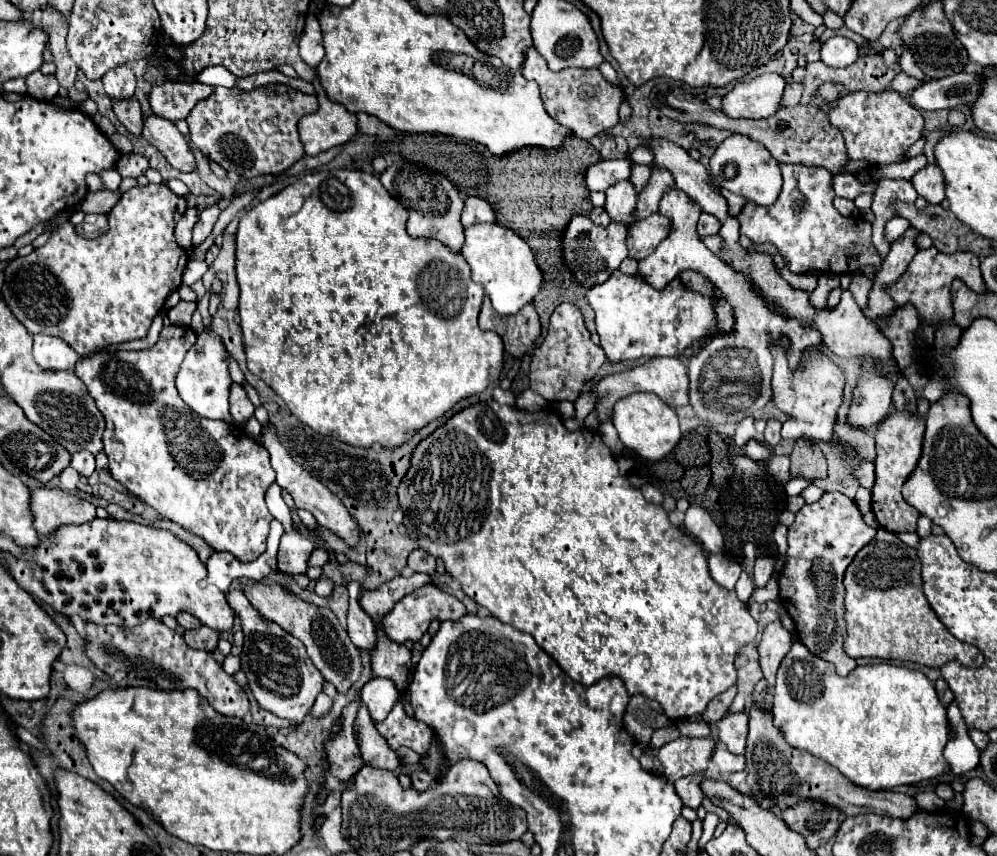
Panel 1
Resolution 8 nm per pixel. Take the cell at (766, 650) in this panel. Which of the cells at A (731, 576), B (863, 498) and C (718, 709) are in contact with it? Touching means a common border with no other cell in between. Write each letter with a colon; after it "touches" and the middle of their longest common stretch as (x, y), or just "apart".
A: apart
B: apart
C: apart

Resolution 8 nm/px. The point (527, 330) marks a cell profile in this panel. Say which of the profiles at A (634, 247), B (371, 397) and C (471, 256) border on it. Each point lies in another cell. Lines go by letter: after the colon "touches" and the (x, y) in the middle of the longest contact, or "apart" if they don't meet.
A: apart
B: touches (490, 330)
C: touches (502, 315)

